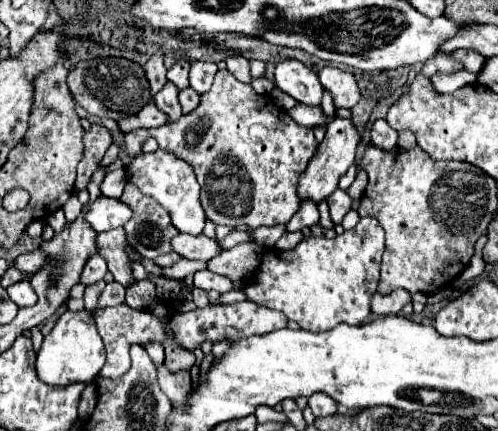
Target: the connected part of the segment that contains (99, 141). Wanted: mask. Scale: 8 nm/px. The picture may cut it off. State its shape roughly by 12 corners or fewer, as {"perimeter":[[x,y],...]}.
{"perimeter":[[100,123],[84,131],[84,157],[74,189],[85,190],[112,145],[112,131]]}

